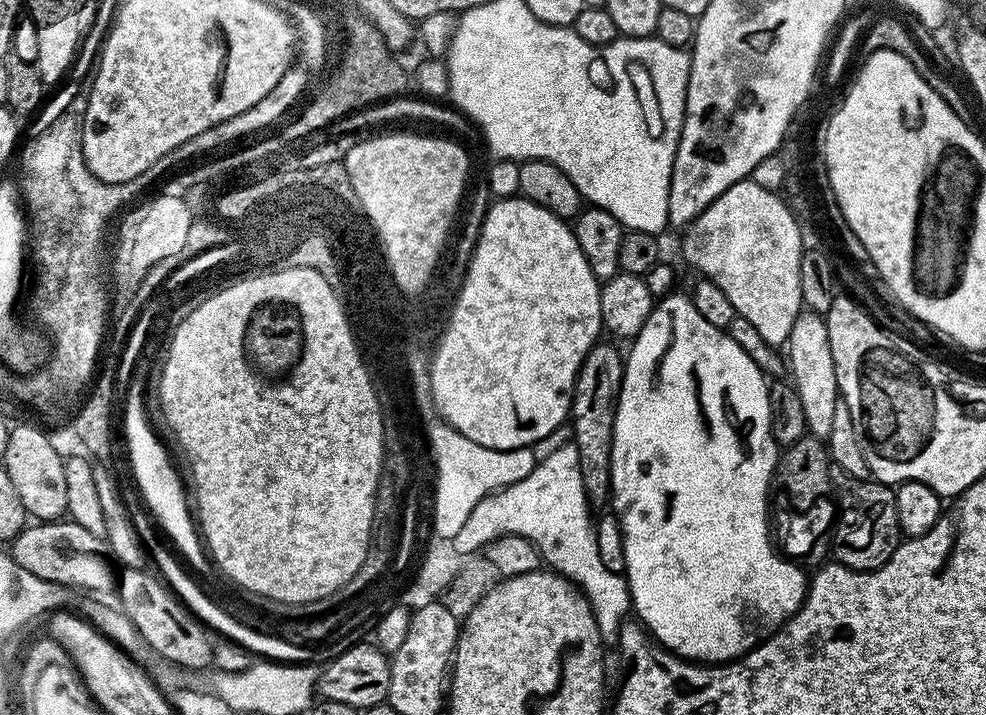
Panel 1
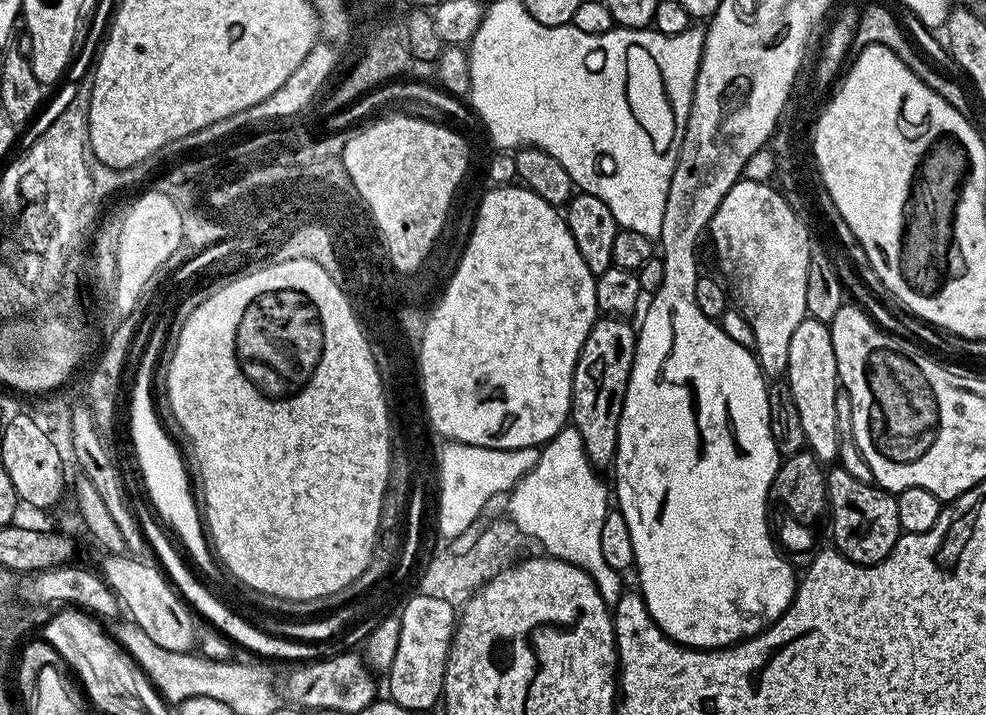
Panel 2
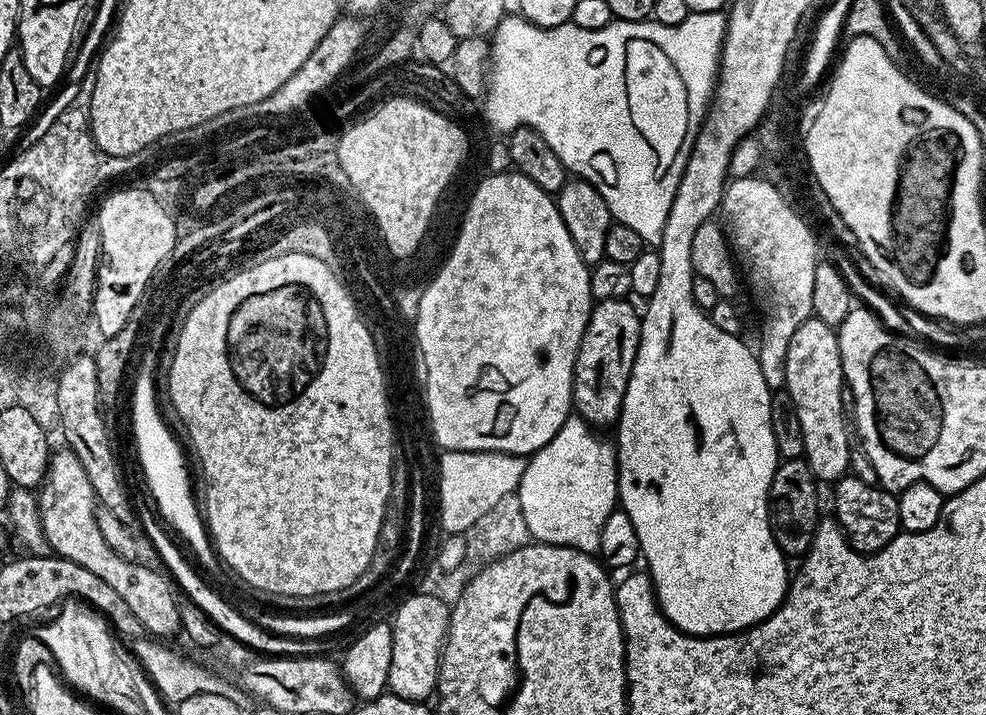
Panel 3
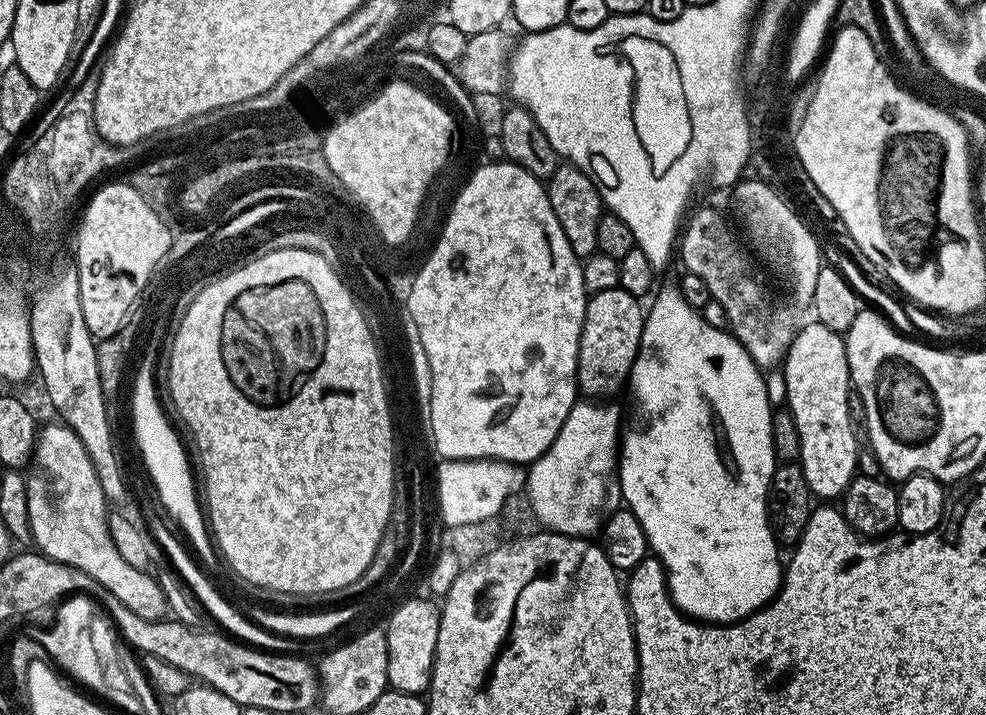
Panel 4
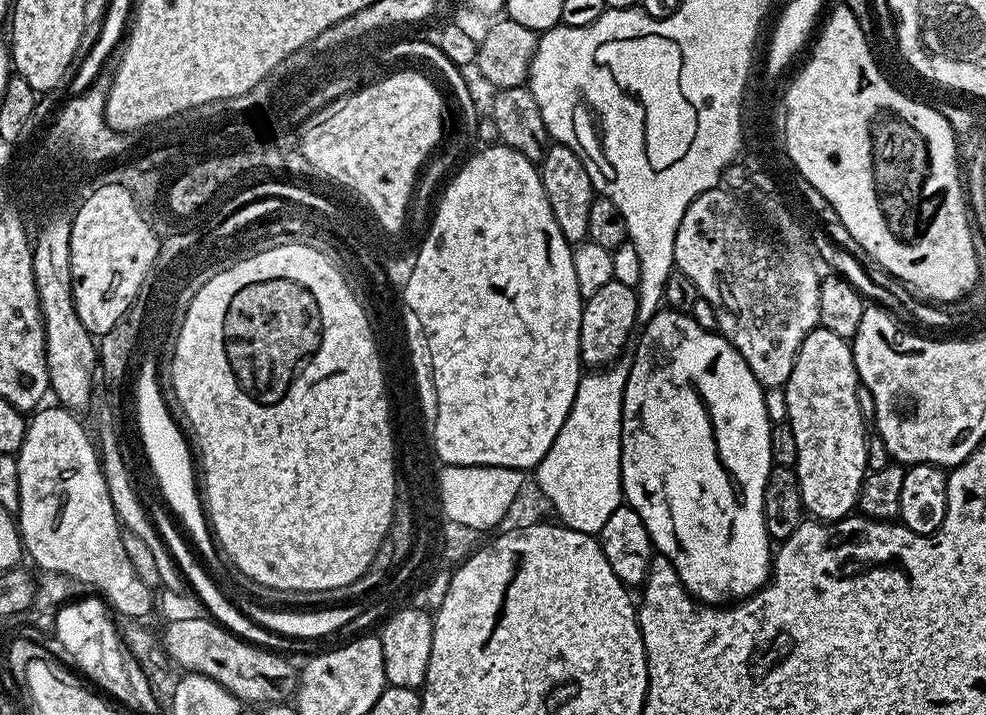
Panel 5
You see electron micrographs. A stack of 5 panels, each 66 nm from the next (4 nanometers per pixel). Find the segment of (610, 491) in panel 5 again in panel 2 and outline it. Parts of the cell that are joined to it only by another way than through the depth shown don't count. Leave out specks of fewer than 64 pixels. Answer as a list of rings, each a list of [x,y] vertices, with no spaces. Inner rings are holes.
[[[565,426],[540,448],[536,465],[507,497],[506,512],[517,524],[518,532],[533,536],[547,555],[586,570],[598,586],[598,594],[608,605],[615,606],[622,591],[622,576],[602,558],[602,522],[606,522],[610,510],[610,488],[599,478],[588,461],[581,434],[573,426]]]

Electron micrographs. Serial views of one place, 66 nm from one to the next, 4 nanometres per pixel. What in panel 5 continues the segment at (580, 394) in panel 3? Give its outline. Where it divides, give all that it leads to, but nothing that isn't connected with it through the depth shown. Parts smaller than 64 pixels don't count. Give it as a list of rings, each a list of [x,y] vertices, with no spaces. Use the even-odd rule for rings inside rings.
[[[617,280],[606,282],[606,286],[601,286],[595,294],[590,294],[584,300],[582,326],[580,327],[581,365],[592,370],[603,370],[615,365],[623,357],[620,355],[623,354],[628,339],[630,339],[630,344],[638,328],[636,315],[639,305],[640,298],[637,289],[622,286],[622,282]],[[632,331],[634,331],[633,336]]]

